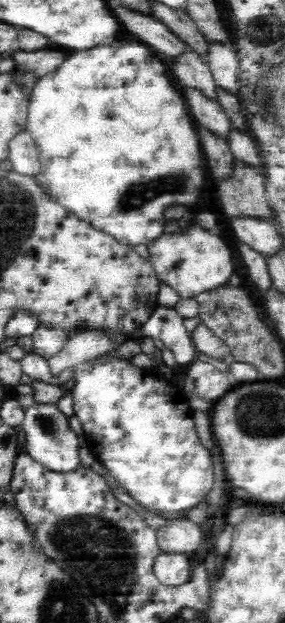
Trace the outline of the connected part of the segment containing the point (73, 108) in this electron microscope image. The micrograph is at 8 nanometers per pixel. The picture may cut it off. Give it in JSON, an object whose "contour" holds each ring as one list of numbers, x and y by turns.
{"contour":[[132,38,132,42,126,42,122,46,98,46,90,48,86,52,74,52,70,58,62,61,62,66,52,72,41,76,32,90,27,108,26,130,32,135,39,152,41,172,46,178,43,185,44,191,48,193,52,200,73,212,80,220,85,220,90,226,107,235,114,237,120,244,126,247,138,246,137,244,150,244,162,233,165,224,165,209,172,205,192,206,200,194,200,186,204,184,204,152,201,149,201,139,197,133,197,124,189,113,188,104,185,97,180,94,176,84,172,82,170,76,158,74,152,68,154,54,149,45]]}

